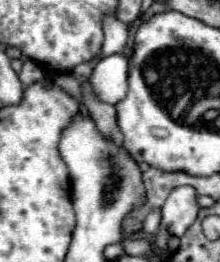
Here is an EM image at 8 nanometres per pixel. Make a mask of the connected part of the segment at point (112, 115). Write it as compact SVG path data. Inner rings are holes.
M84 84L84 106L86 110L92 114L94 122L98 124L98 130L106 136L106 138L112 138L118 146L122 146L122 132L118 128L118 122L116 122L116 108L112 104L106 104L106 102L100 102L96 100L90 92L88 92L88 84Z

